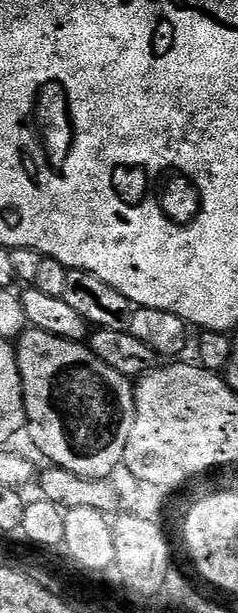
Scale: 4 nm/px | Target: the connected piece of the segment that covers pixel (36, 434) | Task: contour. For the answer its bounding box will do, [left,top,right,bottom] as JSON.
[16,327,134,479]

